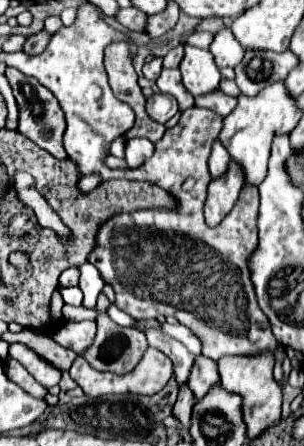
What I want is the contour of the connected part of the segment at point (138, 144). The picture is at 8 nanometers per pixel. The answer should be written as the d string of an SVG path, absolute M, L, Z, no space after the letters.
M148 139L126 141L126 163L128 167L140 167L154 153L154 145Z

